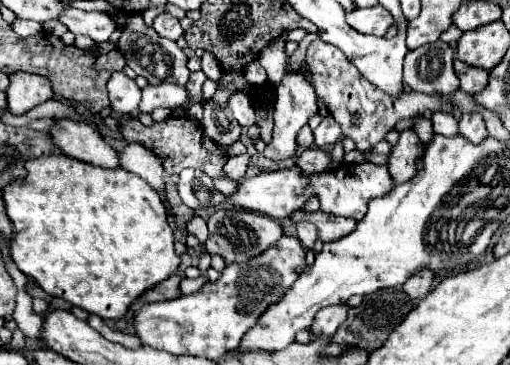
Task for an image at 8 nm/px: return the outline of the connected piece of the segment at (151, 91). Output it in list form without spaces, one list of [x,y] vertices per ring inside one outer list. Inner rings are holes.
[[[162,83],[162,85],[146,85],[142,89],[142,101],[138,109],[142,113],[152,113],[158,107],[170,107],[180,109],[184,103],[188,103],[188,91],[174,83]]]

